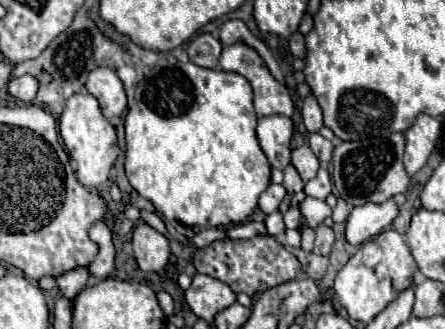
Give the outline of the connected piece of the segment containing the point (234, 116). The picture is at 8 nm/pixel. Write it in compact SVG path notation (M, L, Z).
M163 61L155 65L147 75L141 77L137 89L135 89L135 107L129 109L125 117L125 141L127 141L127 157L125 157L125 173L131 183L131 187L145 199L149 199L155 205L155 211L163 215L165 219L175 219L187 227L227 227L227 225L239 225L249 221L249 217L257 209L259 195L269 187L271 183L271 167L265 159L265 153L261 151L261 145L257 143L257 117L253 109L253 89L249 81L237 73L221 71L221 69L205 69L195 63L181 63L181 61Z

